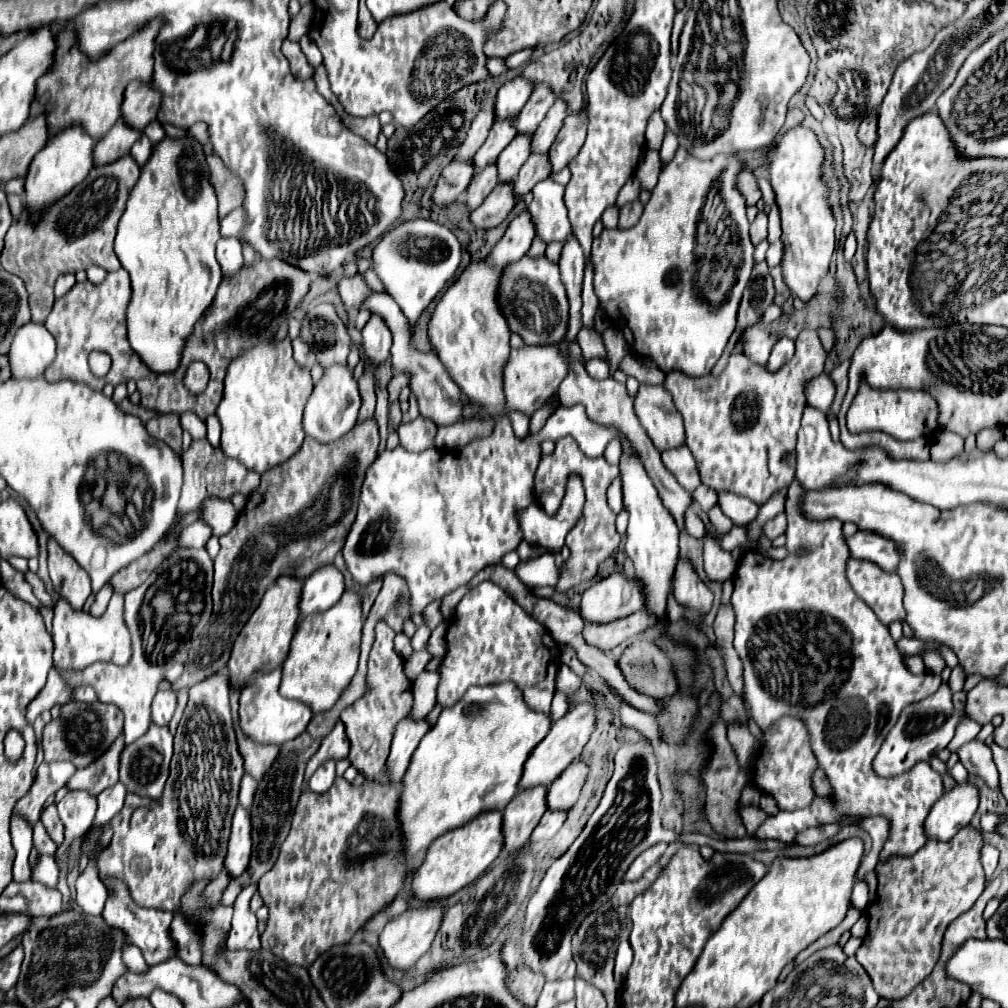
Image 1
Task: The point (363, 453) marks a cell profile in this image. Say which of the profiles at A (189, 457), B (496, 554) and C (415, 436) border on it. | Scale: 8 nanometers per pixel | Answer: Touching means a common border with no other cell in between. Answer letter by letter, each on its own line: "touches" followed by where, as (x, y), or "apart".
A: touches (257, 487)
B: touches (357, 503)
C: apart

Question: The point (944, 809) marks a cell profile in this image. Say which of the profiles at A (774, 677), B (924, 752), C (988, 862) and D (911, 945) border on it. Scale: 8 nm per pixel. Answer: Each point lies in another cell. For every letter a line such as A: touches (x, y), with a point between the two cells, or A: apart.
A: touches (927, 813)
B: apart
C: apart
D: touches (950, 838)

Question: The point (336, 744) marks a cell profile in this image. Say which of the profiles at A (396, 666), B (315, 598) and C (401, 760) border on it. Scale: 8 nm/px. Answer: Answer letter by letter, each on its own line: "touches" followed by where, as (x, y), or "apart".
A: touches (346, 736)
B: apart
C: apart

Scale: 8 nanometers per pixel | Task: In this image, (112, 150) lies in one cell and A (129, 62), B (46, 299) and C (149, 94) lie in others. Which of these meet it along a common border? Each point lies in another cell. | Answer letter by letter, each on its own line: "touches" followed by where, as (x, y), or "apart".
A: touches (108, 131)
B: touches (112, 161)
C: touches (129, 125)

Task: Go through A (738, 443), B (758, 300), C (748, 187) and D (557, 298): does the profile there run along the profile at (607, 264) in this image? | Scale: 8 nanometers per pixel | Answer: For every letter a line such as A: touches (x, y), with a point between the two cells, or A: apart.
A: touches (688, 374)
B: touches (738, 306)
C: touches (738, 190)
D: apart

